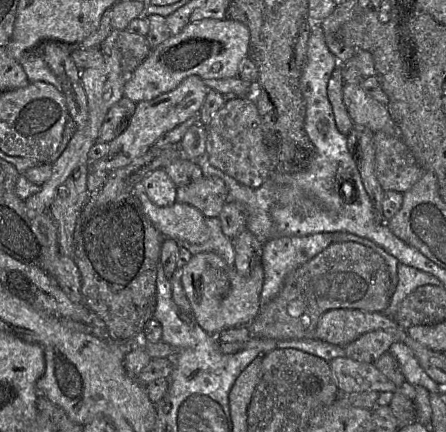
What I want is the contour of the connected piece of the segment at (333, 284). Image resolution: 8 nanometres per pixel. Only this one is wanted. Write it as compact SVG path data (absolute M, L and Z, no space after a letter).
M334 243L294 269L277 296L261 306L257 316L247 326L253 337L275 341L315 339L318 321L329 310L385 312L392 297L390 284L389 270L382 256L359 243Z

